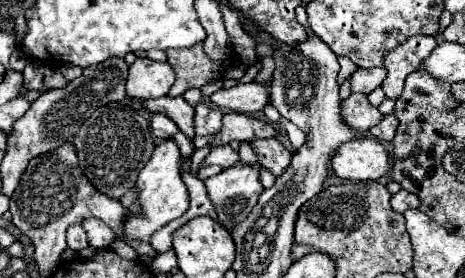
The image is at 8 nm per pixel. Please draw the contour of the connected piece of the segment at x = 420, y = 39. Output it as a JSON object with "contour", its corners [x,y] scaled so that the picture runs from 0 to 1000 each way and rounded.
{"contour":[[[895,126],[877,133],[877,147],[869,147],[865,162],[826,198],[826,241],[834,270],[822,291],[822,320],[830,349],[856,356],[865,342],[873,277],[903,241],[903,219],[912,219],[912,205],[920,205],[920,191],[929,191],[938,162],[942,155],[933,133]]]}

